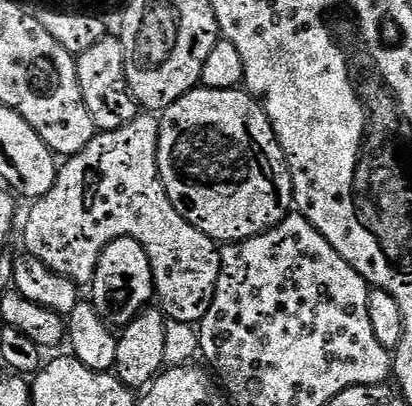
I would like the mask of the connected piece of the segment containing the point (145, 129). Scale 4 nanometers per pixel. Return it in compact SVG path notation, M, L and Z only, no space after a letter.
M155 115L135 117L133 123L125 123L125 127L117 127L117 131L96 132L95 138L80 153L60 164L53 191L30 206L27 222L21 225L22 248L41 259L41 263L57 275L68 277L80 287L87 287L95 274L101 251L105 251L113 239L137 239L137 243L145 247L145 255L149 255L149 263L153 267L158 308L170 320L194 326L203 320L205 311L209 311L209 303L213 303L213 295L217 291L221 271L220 246L177 215L173 203L169 203L169 195L159 178L158 146L159 117Z

